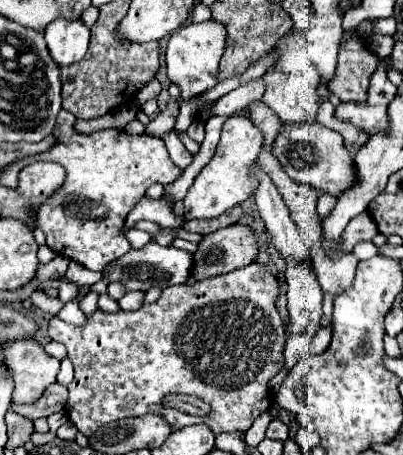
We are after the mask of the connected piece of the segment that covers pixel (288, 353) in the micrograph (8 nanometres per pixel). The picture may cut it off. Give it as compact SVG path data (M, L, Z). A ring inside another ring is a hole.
M300 335L290 337L288 343L286 343L286 349L284 349L284 357L286 357L284 369L286 369L286 371L292 371L292 367L294 367L302 357L308 355L308 351L310 351L310 337L304 337L304 335L302 335L302 337L300 337Z

